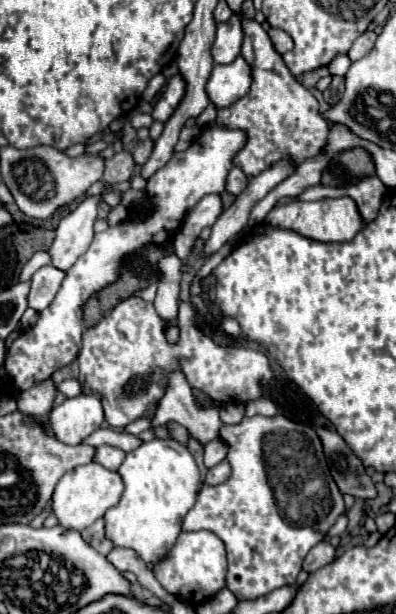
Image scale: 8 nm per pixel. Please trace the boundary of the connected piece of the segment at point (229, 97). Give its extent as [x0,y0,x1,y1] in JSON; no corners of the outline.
[206,56,252,108]

